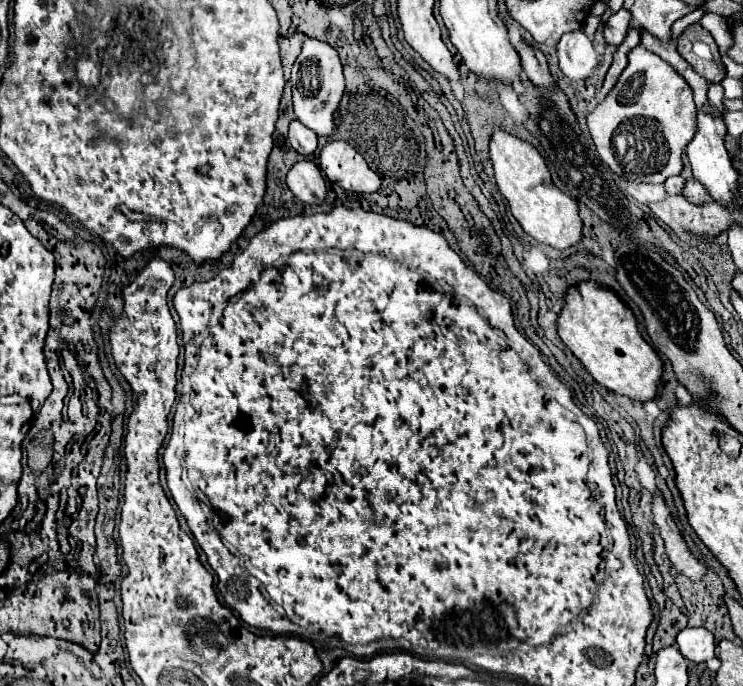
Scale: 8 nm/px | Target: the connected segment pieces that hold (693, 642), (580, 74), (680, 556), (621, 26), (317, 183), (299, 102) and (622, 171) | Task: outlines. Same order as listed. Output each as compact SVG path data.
M684 628L676 636L676 646L686 660L700 664L714 656L716 642L712 632L706 628Z
M582 30L568 32L558 42L560 70L570 80L586 80L598 66L598 54L592 48L590 38Z
M656 490L656 498L654 498L654 522L660 528L660 534L666 542L666 554L674 566L674 570L686 578L690 578L692 582L700 582L706 574L706 566L690 552L686 540L682 538L678 526L674 524L662 494Z
M620 8L616 14L612 14L606 24L604 24L604 38L606 38L606 44L622 44L626 34L628 34L628 28L630 28L630 12L626 12L626 8Z
M312 160L296 162L286 176L286 184L290 192L304 204L318 206L326 200L326 182L320 168Z
M304 40L302 54L292 66L292 94L294 94L294 114L296 120L300 120L306 128L314 130L318 136L332 136L336 130L334 124L334 112L340 104L340 98L344 94L344 74L342 74L342 64L338 58L338 52L322 44L320 40Z
M642 44L632 48L628 54L628 66L618 78L618 84L610 94L588 114L588 130L596 144L600 158L610 166L618 176L632 182L664 184L666 178L682 172L682 154L686 144L694 138L696 132L696 106L694 92L690 84L660 56L646 50Z

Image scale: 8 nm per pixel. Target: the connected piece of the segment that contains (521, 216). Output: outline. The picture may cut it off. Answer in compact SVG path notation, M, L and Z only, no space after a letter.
M498 130L490 142L490 158L494 162L496 184L524 232L556 250L566 250L582 240L582 218L578 214L578 204L552 184L550 170L532 144Z

